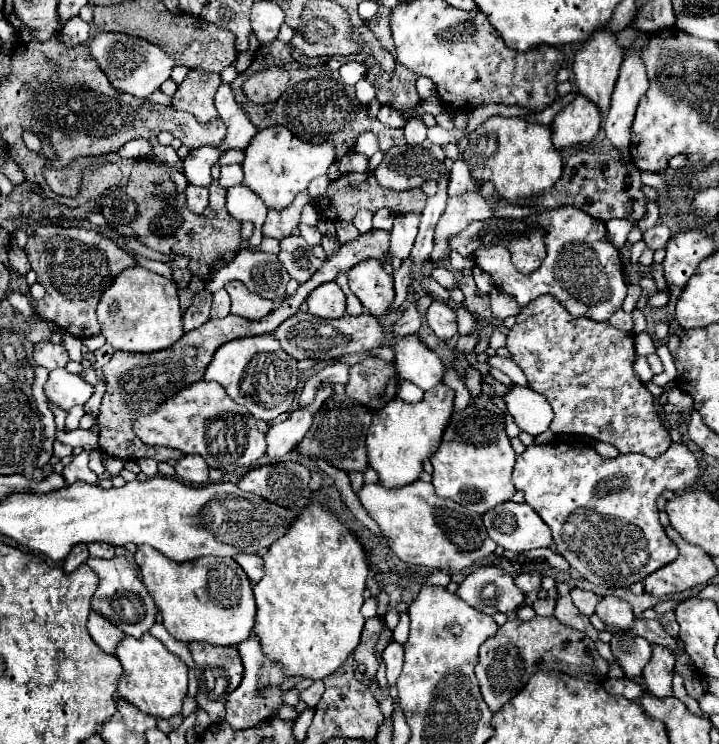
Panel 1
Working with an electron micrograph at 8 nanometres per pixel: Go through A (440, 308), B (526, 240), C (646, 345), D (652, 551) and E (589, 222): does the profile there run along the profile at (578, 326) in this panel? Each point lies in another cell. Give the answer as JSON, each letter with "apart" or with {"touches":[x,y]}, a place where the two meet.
{"A":"apart","B":"apart","C":{"touches":[634,345]},"D":{"touches":[646,454]},"E":{"touches":[565,308]}}

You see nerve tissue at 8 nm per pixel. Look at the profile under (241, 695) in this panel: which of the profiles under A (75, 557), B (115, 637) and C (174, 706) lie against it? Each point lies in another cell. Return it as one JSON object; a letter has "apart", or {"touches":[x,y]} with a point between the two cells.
{"A":"apart","B":"apart","C":"apart"}

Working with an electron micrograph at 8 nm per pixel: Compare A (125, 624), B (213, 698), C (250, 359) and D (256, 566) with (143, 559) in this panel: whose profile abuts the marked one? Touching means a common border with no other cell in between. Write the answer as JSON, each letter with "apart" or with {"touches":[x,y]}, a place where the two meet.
{"A":{"touches":[147,590]},"B":{"touches":[211,644]},"C":"apart","D":{"touches":[243,571]}}

